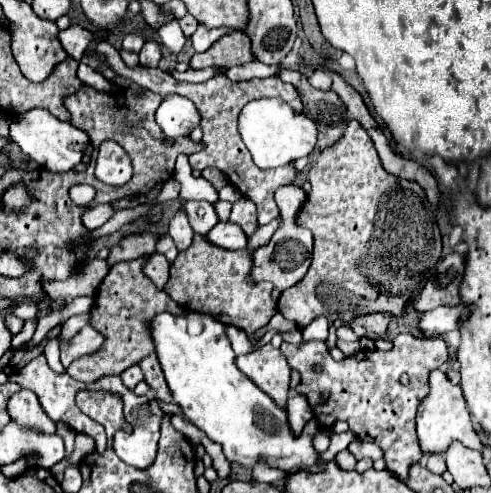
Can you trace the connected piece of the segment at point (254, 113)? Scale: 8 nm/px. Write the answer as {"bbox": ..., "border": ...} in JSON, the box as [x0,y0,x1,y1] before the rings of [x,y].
{"bbox":[239,98,317,170],"border":[[[261,98],[261,100],[249,102],[239,116],[239,132],[253,156],[253,162],[265,170],[285,166],[291,160],[309,156],[317,144],[315,122],[309,120],[305,114],[295,114],[279,98]]]}

